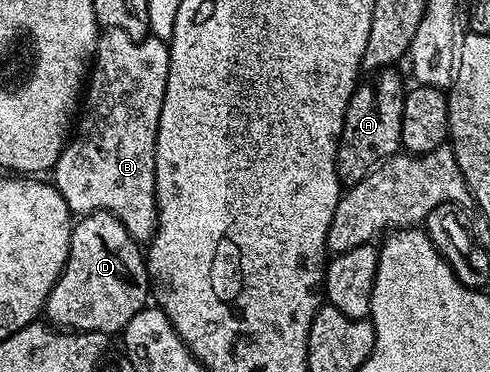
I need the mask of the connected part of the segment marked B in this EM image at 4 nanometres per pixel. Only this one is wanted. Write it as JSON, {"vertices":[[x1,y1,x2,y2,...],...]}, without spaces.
{"vertices":[[107,28,96,40,94,62,82,99,84,111,74,127,74,134,64,145,54,168,54,185,62,193,73,216,91,211,108,211,144,245,156,232,156,186,154,185,154,149,158,137,158,117,166,97,166,77,170,73,168,45,163,39,132,39,124,30]]}

